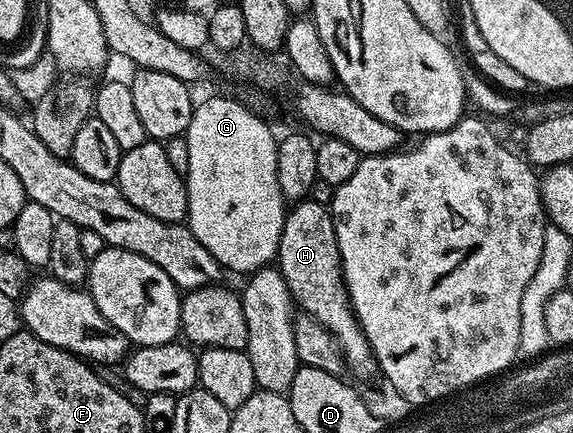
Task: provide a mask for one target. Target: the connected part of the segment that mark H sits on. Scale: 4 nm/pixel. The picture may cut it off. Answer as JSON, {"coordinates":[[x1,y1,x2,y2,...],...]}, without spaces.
{"coordinates":[[303,198,287,211,284,230,280,234,276,267,282,273,284,282,288,282,295,305,333,334,346,359,347,369,358,376,375,375,378,363,350,305,350,295,342,277,340,246,336,242,336,230,327,205]]}

